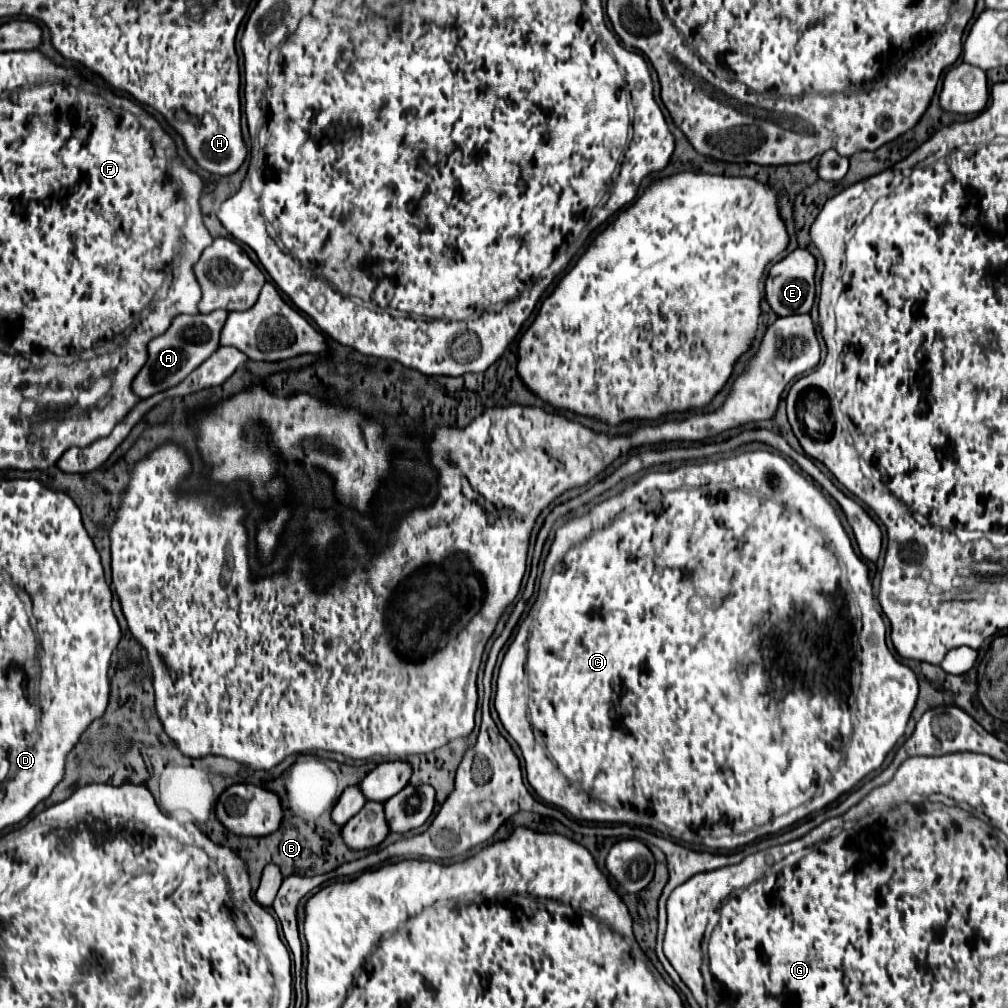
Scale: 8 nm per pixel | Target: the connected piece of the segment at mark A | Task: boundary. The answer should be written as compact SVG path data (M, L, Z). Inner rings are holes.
M216 310L210 314L196 314L196 316L176 316L170 324L170 328L152 338L148 344L148 360L142 366L142 370L136 374L134 382L132 382L132 392L138 398L150 398L152 394L164 392L172 386L176 386L178 382L182 382L194 368L198 368L220 344L220 330L226 322L228 312L226 310ZM204 328L206 328L206 340L204 340Z

